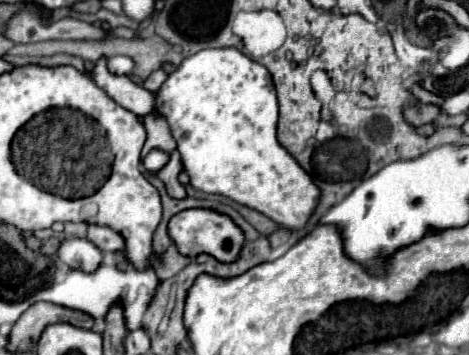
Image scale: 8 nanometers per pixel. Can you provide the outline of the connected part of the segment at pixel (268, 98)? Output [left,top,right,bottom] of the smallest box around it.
[154,48,318,230]

